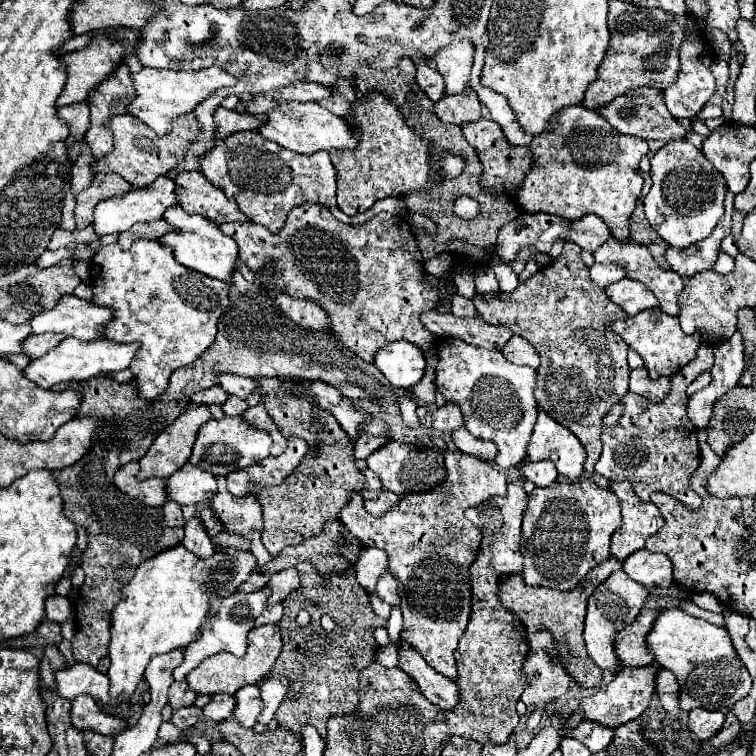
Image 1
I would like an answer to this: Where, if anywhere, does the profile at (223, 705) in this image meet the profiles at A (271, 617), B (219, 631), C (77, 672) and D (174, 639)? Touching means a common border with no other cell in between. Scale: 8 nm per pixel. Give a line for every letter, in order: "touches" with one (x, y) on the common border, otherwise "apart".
A: apart
B: apart
C: apart
D: apart

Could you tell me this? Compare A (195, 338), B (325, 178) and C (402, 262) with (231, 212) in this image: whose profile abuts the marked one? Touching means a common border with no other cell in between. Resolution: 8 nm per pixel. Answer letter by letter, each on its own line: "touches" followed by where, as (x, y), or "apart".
A: apart
B: touches (225, 194)
C: touches (233, 221)

